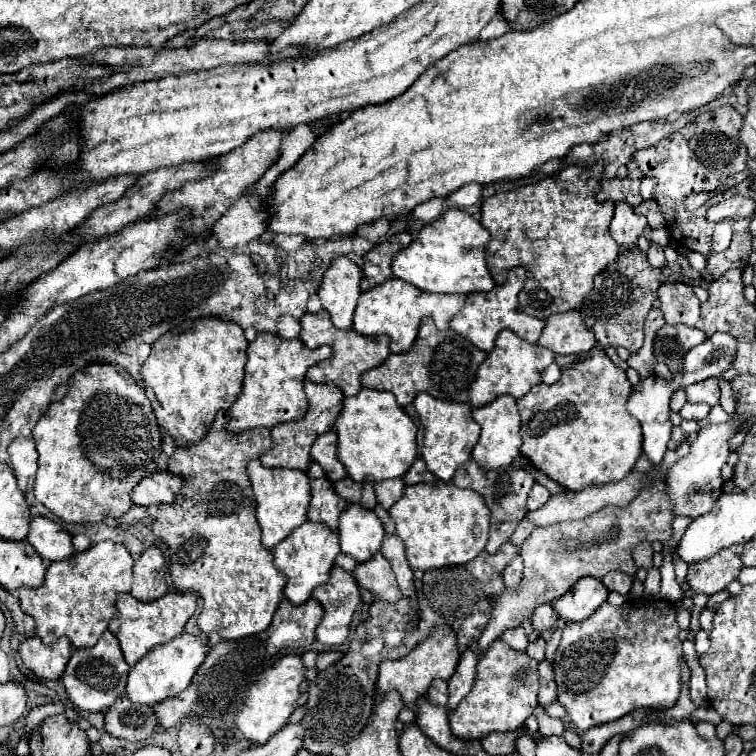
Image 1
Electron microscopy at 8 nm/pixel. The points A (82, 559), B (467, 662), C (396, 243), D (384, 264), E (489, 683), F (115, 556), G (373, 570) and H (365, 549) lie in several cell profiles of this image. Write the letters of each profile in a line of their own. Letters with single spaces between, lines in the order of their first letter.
A F
B
C D
E
G
H

